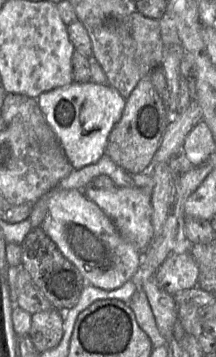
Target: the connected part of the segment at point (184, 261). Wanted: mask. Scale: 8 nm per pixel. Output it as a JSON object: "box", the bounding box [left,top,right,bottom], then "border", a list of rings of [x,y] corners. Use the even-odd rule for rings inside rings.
{"box":[154,252,199,295],"border":[[[190,252],[171,254],[154,275],[157,284],[176,295],[198,285],[199,267]]]}

